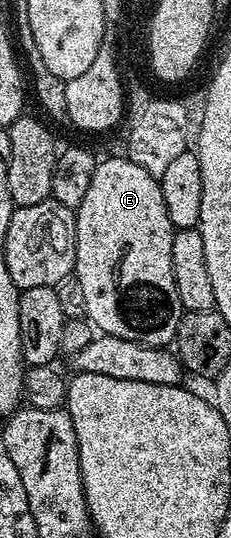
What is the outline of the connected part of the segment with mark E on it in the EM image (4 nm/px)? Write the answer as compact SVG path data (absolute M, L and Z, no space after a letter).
M107 157L99 160L94 167L92 183L84 195L84 203L80 203L80 207L76 211L76 220L78 226L76 227L76 259L74 260L73 276L77 277L80 283L82 308L90 324L107 337L119 337L145 345L169 346L174 340L184 310L180 303L180 295L176 295L176 279L172 279L172 239L176 230L172 219L168 219L168 207L164 207L161 180L148 175L148 171L144 171L144 167L132 163L129 157Z

